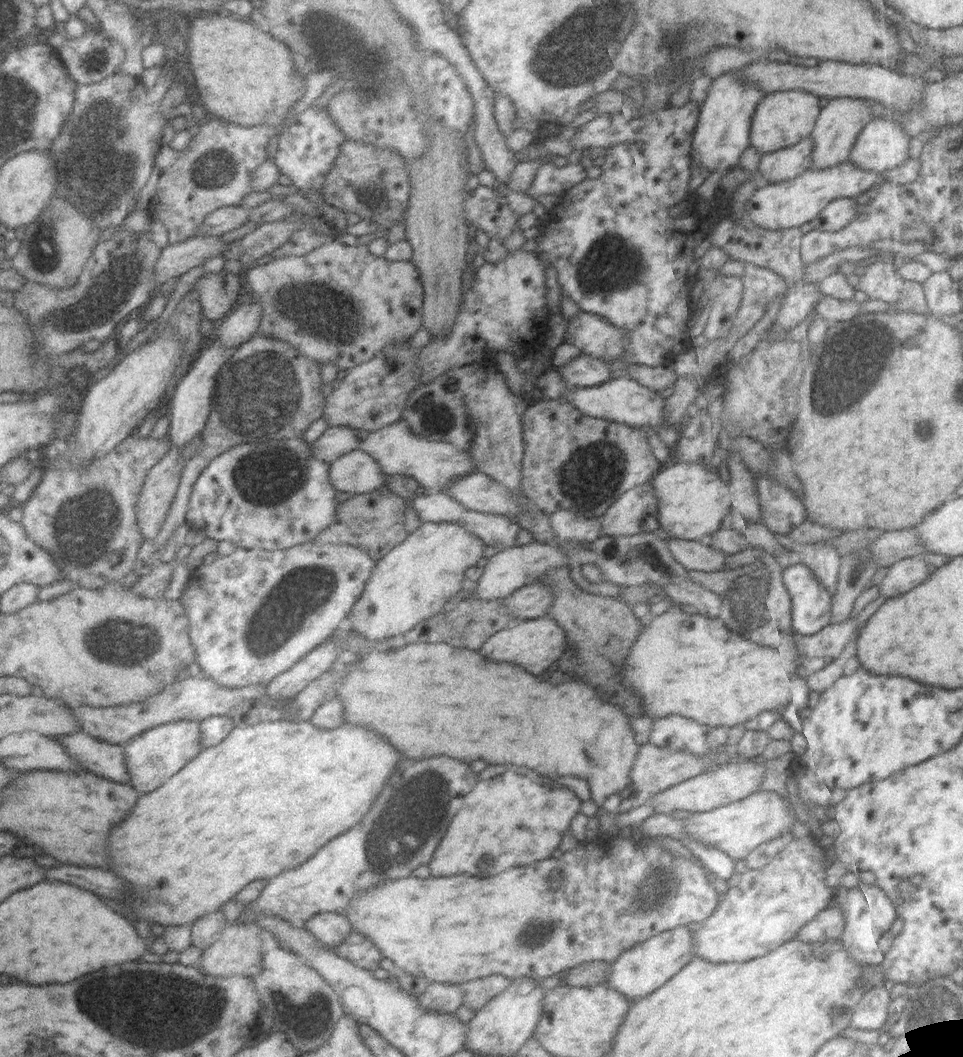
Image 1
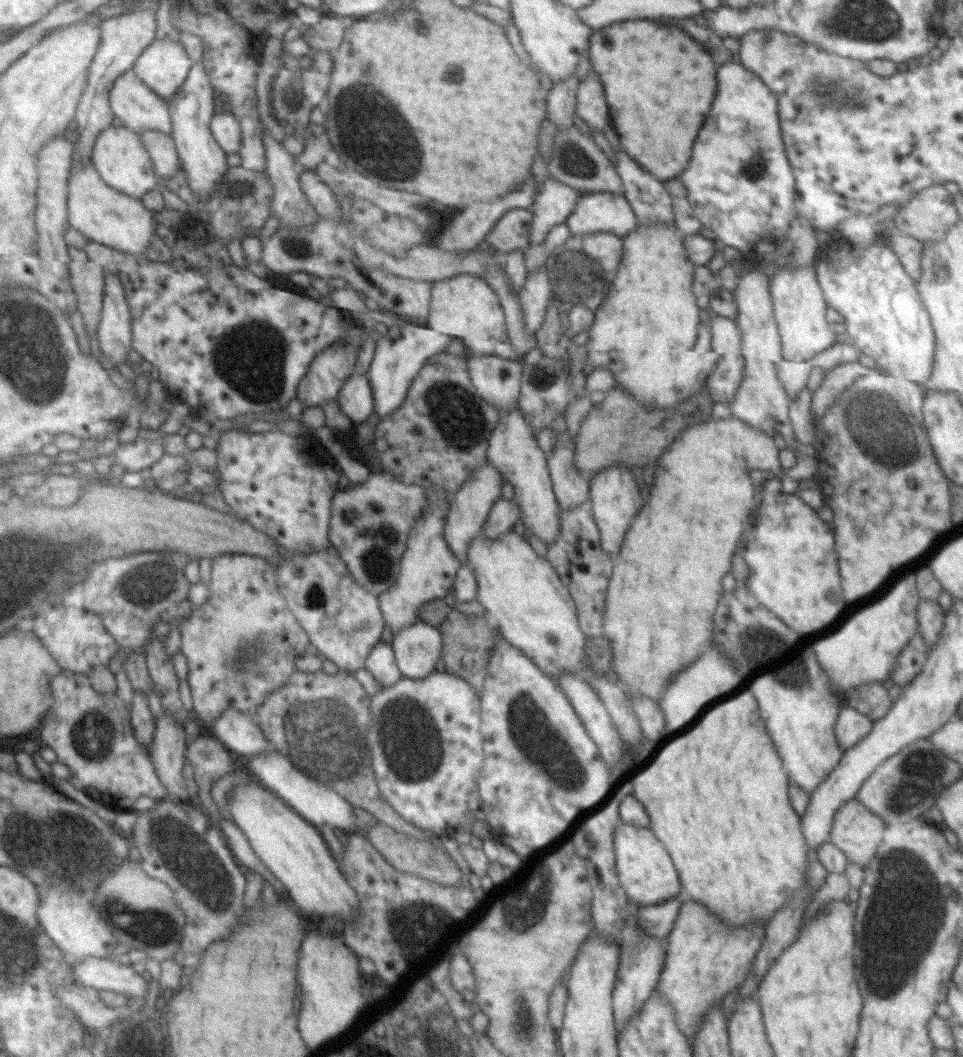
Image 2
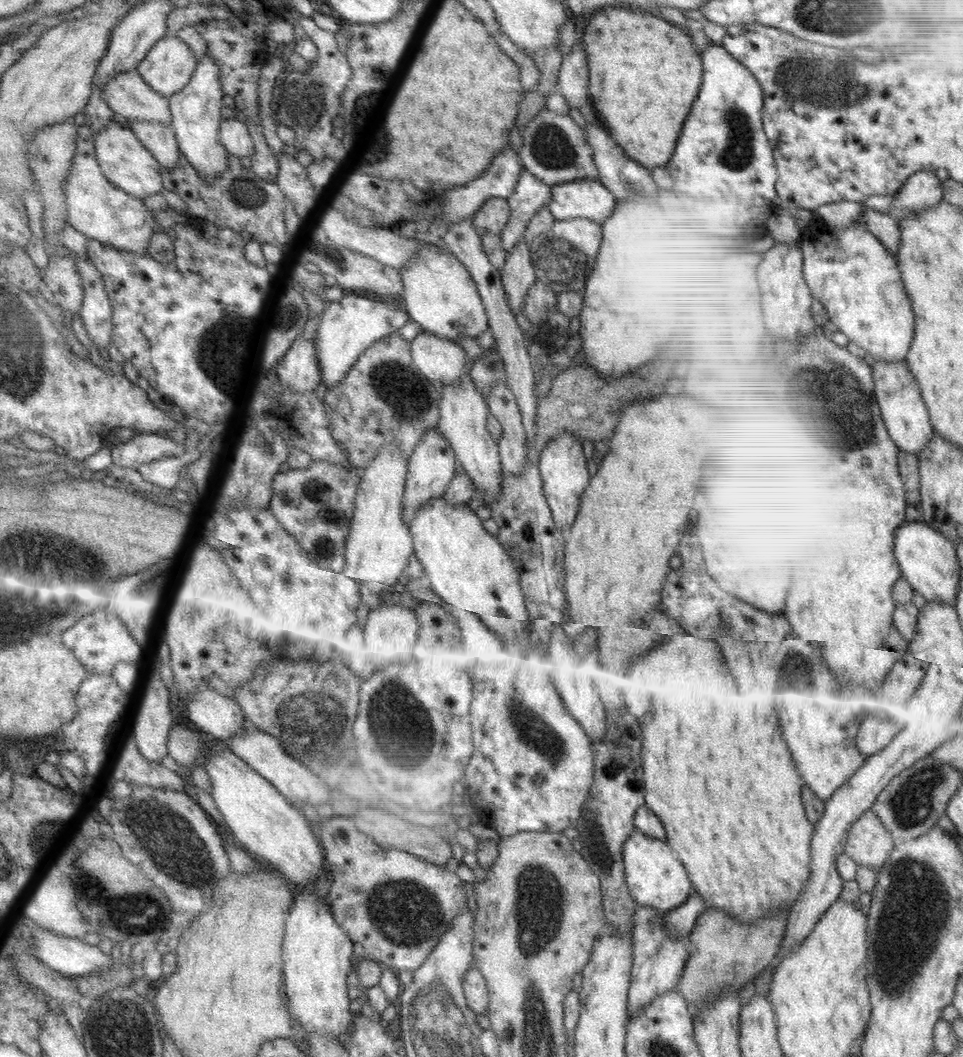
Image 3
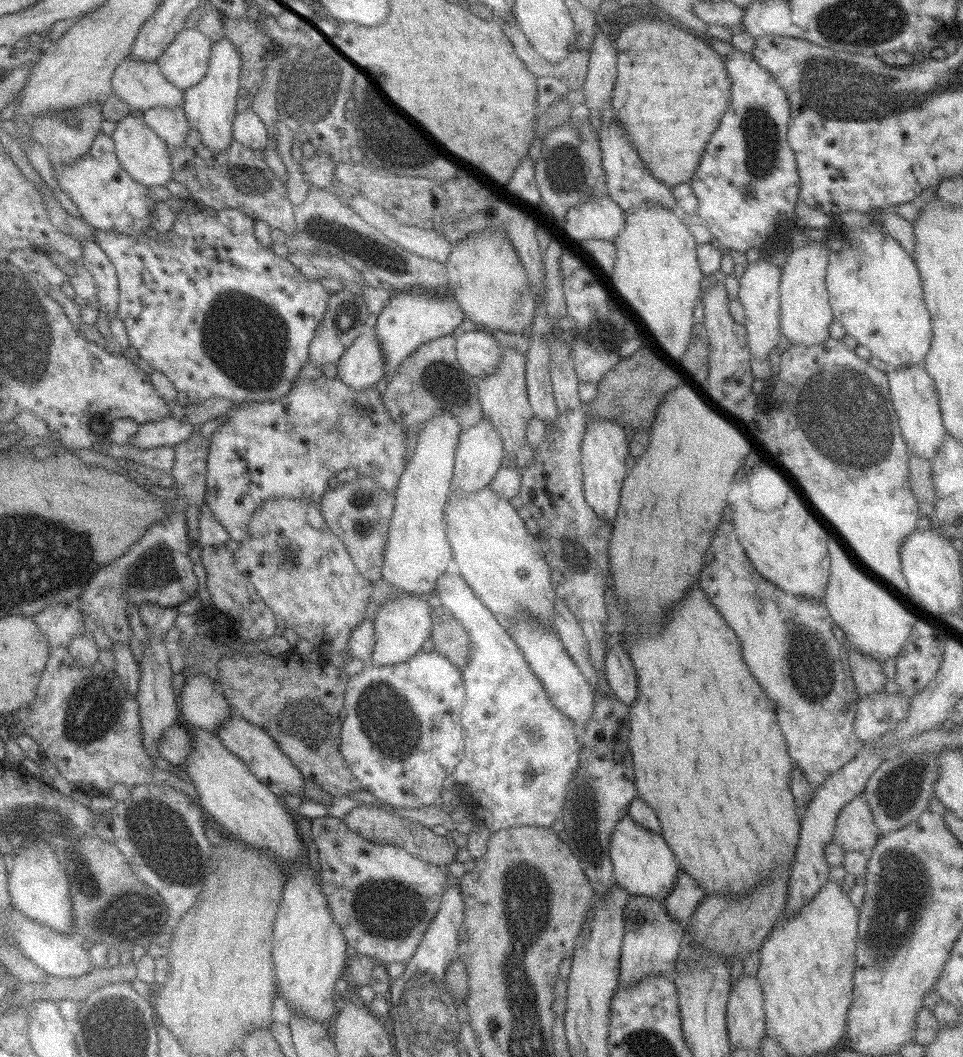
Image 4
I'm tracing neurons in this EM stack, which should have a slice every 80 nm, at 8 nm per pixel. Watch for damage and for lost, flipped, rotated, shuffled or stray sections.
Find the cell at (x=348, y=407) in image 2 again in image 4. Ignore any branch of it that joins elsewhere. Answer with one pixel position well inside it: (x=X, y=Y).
(x=361, y=367)

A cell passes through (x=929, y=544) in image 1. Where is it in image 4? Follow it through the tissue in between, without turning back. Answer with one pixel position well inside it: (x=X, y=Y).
(x=539, y=8)

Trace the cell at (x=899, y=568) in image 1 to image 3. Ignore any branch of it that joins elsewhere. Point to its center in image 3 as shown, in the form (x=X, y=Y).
(x=573, y=78)

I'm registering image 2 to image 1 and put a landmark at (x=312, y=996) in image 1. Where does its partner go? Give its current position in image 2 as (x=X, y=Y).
(x=912, y=763)

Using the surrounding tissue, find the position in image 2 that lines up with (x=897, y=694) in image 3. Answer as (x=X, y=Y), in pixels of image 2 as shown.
(x=900, y=679)

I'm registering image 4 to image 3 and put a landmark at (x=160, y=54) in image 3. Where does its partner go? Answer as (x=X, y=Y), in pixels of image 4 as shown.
(x=178, y=49)

